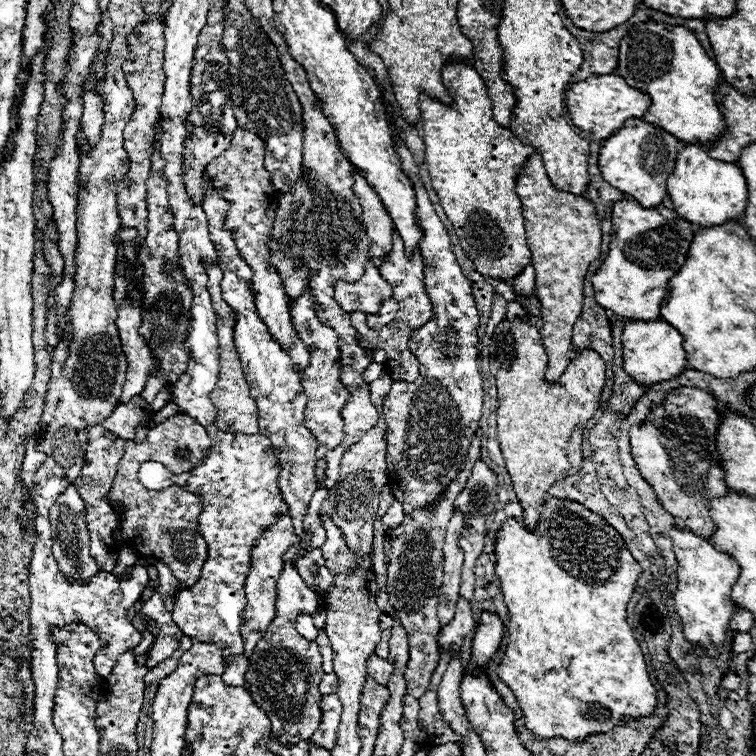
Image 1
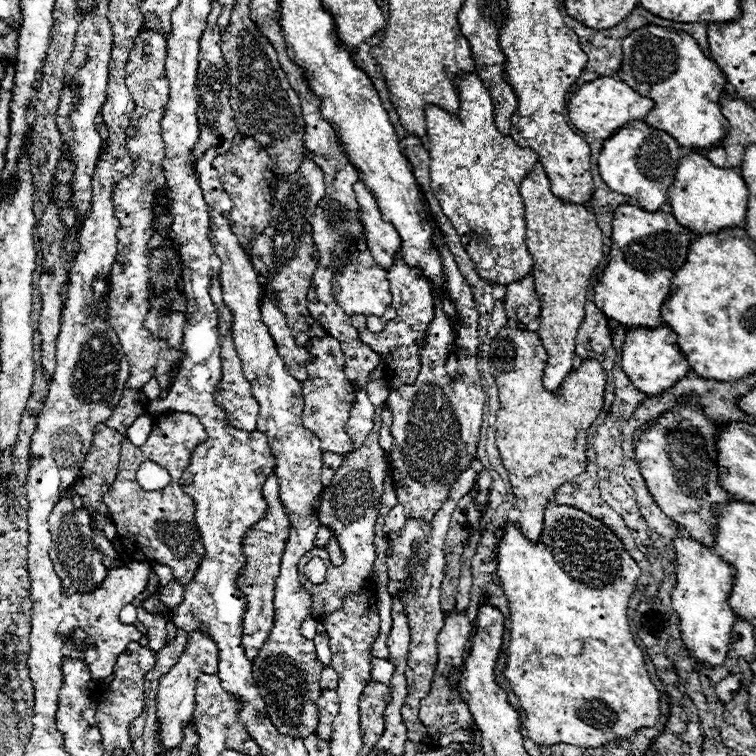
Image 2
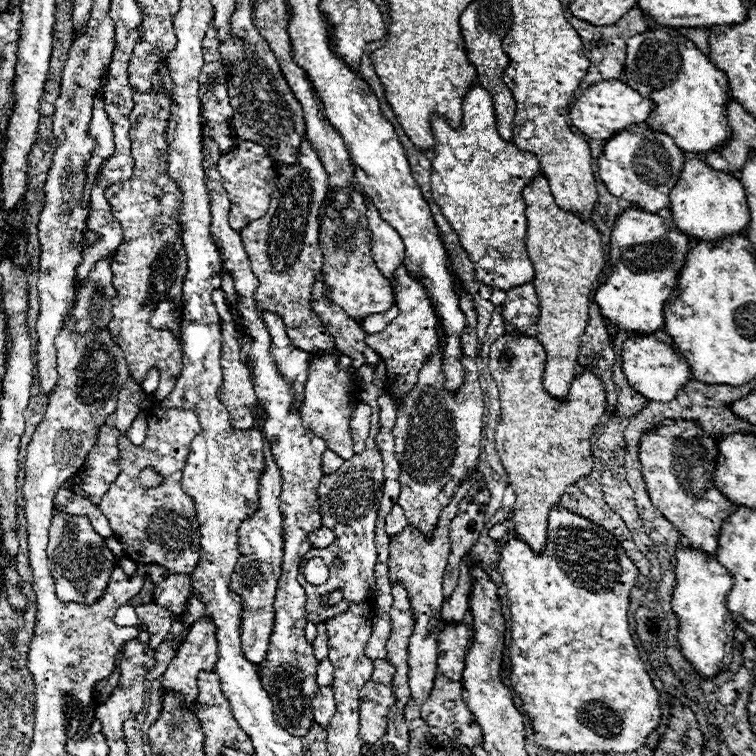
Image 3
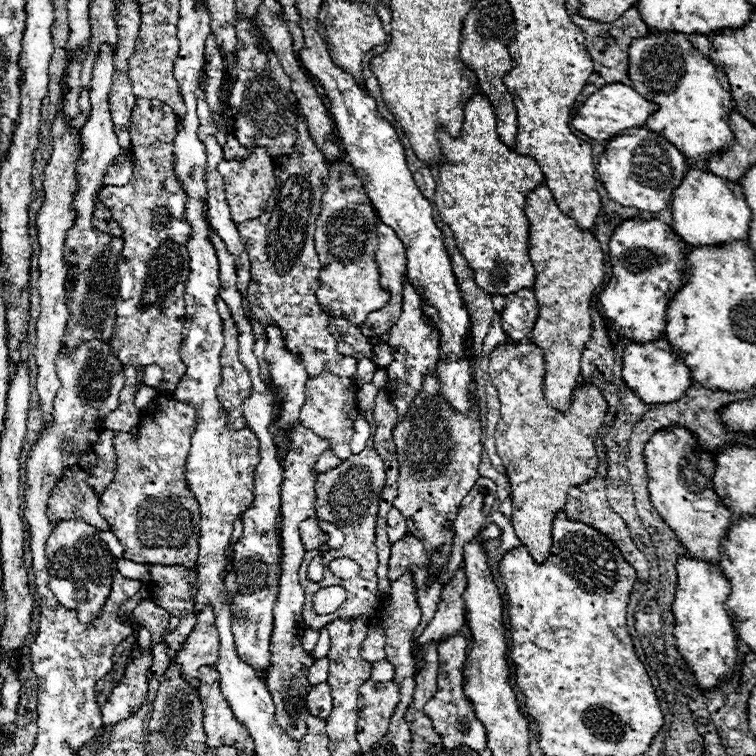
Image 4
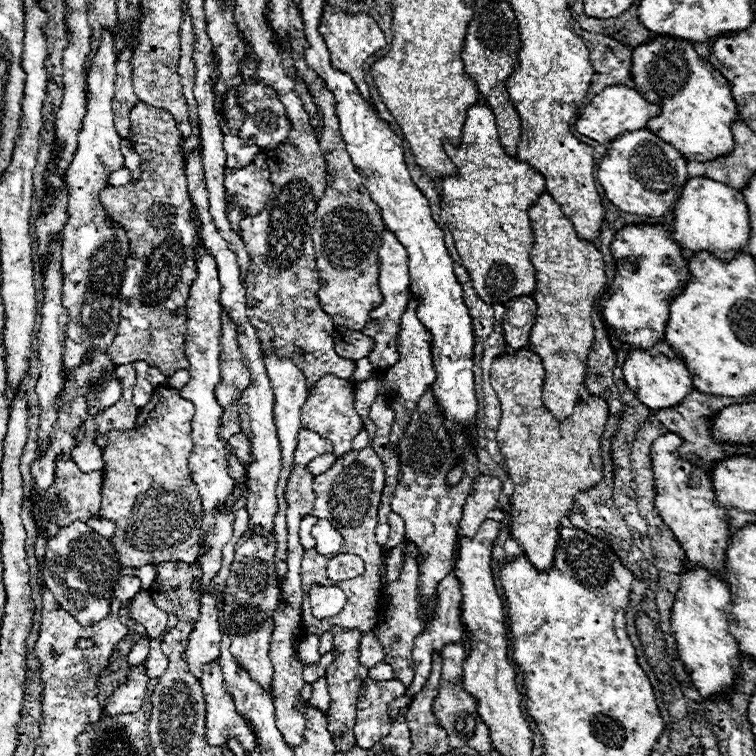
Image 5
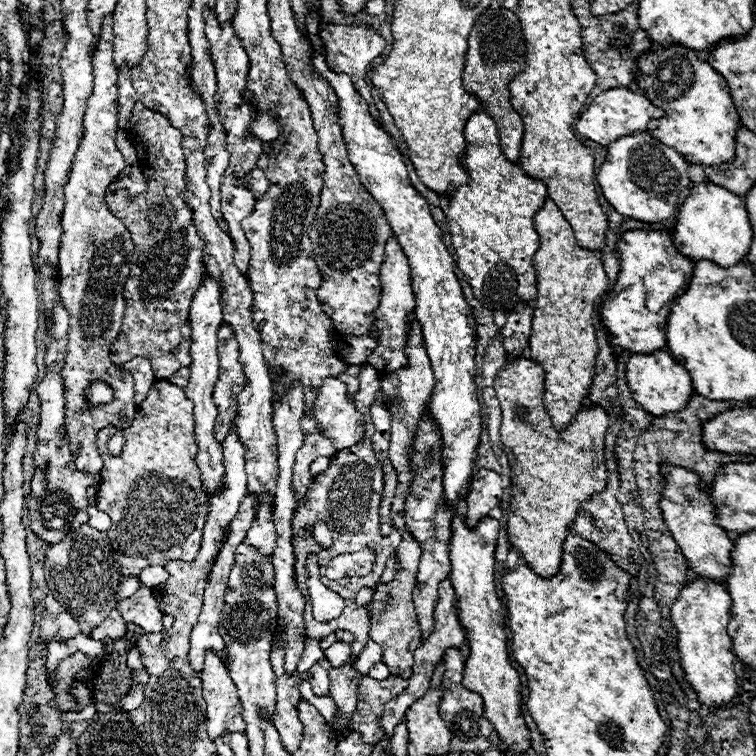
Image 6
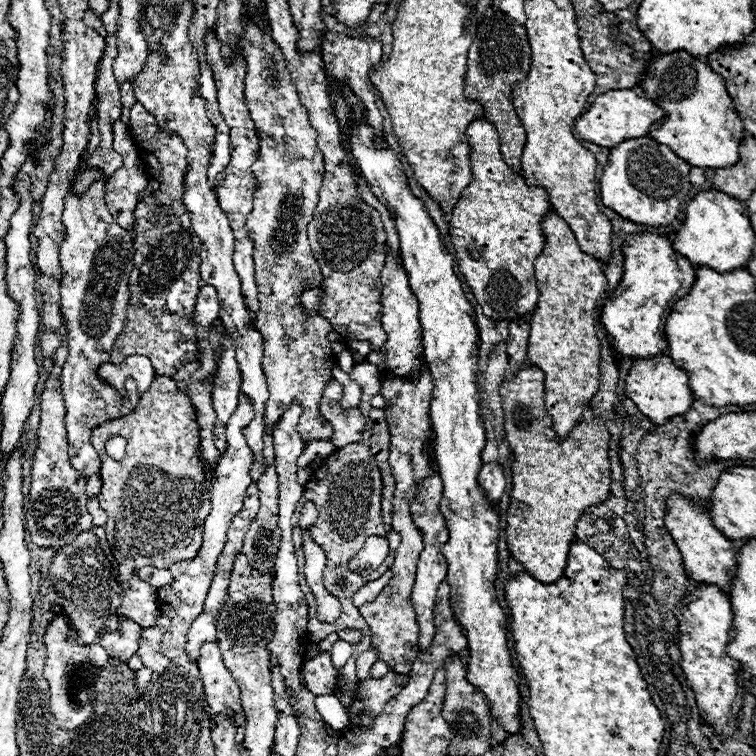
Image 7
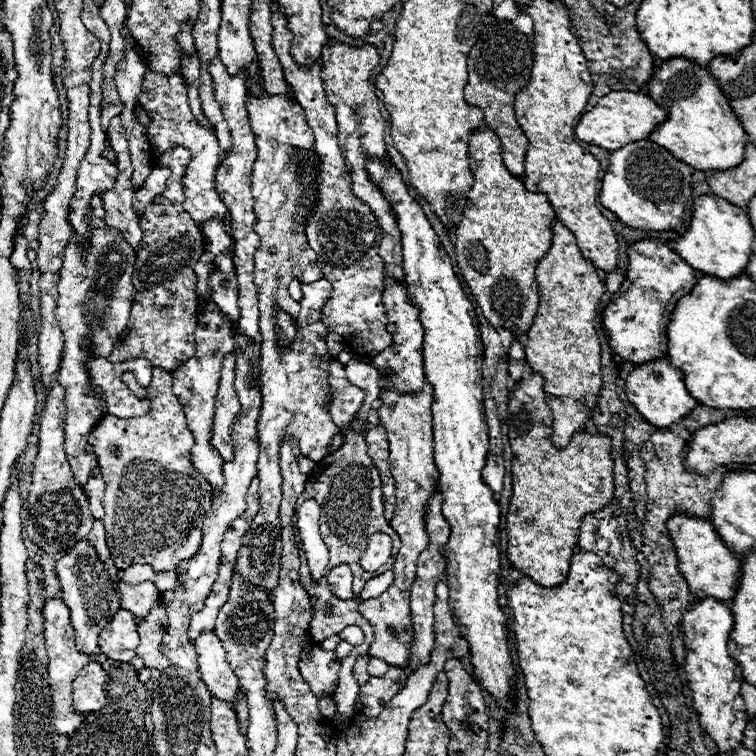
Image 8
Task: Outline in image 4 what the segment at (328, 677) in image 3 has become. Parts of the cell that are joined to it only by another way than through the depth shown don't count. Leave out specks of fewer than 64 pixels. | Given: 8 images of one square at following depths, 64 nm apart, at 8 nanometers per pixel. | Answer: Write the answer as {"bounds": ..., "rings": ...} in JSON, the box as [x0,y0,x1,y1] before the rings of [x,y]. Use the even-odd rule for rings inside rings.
{"bounds":[308,658,330,684],"rings":[[[328,658],[316,660],[316,662],[314,662],[314,666],[310,668],[310,674],[308,674],[310,684],[326,682],[326,680],[328,680],[328,666],[330,666],[330,660],[328,660]]]}

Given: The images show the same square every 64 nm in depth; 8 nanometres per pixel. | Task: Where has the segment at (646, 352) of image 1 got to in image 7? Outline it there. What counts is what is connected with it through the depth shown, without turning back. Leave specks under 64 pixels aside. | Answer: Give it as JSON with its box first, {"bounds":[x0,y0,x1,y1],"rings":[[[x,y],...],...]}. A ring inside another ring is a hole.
{"bounds":[626,354,694,422],"rings":[[[666,354],[632,360],[632,368],[626,376],[626,394],[632,398],[632,402],[636,402],[642,414],[648,414],[648,418],[652,418],[652,422],[666,422],[672,418],[672,414],[684,414],[684,410],[692,406],[694,398],[688,386],[688,372],[678,368]]]}

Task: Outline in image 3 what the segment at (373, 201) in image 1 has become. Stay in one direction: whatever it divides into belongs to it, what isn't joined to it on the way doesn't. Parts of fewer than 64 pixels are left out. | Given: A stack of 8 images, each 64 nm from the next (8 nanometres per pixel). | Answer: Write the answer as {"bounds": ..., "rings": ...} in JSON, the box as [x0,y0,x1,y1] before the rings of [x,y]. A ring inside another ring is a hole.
{"bounds":[366,198,404,280],"rings":[[[366,198],[368,206],[368,226],[372,230],[372,258],[376,266],[382,270],[382,274],[392,280],[394,270],[402,264],[404,258],[404,244],[398,236],[398,232],[384,222],[376,210],[376,206]]]}

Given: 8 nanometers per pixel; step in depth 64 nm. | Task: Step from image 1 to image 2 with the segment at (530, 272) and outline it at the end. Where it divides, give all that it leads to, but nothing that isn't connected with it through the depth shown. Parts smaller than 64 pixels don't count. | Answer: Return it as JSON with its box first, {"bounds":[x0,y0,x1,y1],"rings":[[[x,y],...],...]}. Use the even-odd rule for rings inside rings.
{"bounds":[504,274,538,324],"rings":[[[532,274],[520,282],[514,282],[512,286],[506,286],[504,302],[508,316],[512,316],[516,322],[520,320],[522,324],[528,324],[534,316],[538,316],[538,298],[534,292]]]}

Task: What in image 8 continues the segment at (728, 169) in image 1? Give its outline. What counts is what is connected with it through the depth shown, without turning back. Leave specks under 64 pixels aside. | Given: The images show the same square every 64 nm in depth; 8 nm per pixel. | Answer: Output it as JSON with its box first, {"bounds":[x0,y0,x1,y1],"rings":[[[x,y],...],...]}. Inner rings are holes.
{"bounds":[676,196,754,280],"rings":[[[698,196],[692,204],[692,216],[686,232],[678,238],[676,252],[698,272],[712,274],[716,278],[728,280],[738,274],[746,274],[746,264],[752,254],[754,230],[750,218],[738,206],[732,206],[722,196]]]}

